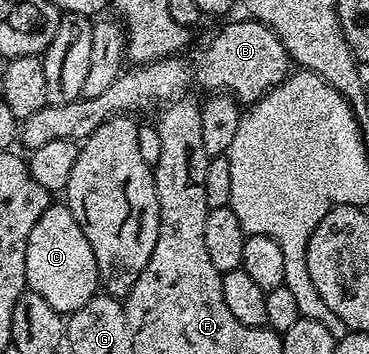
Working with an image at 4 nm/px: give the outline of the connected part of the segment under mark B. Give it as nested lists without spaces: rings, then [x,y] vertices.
[[[243,19],[232,21],[224,25],[208,41],[208,46],[196,57],[196,81],[206,91],[223,91],[225,94],[234,95],[240,103],[251,103],[264,96],[273,85],[282,83],[290,72],[290,58],[286,47],[274,35],[269,25],[260,21]]]

